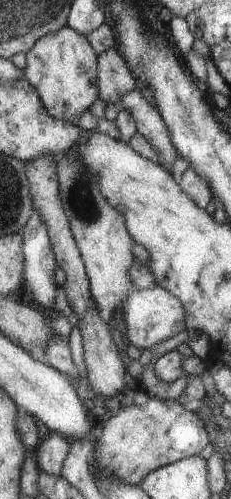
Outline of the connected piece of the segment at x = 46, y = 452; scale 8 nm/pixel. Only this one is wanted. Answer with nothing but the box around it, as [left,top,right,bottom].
[32,432,72,478]

